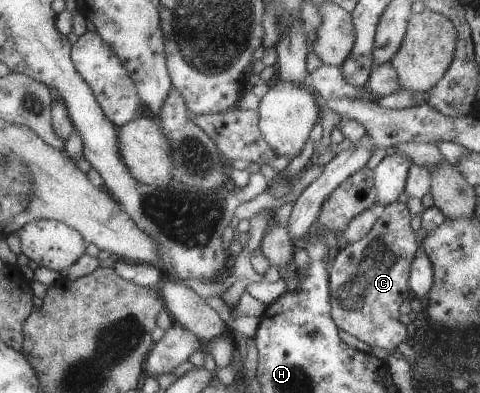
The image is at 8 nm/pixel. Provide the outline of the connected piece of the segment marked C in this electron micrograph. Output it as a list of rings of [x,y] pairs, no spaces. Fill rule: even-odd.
[[[392,202],[378,210],[370,231],[356,242],[342,244],[328,271],[330,319],[336,328],[354,336],[370,348],[379,347],[385,350],[388,355],[392,354],[399,343],[409,339],[405,325],[398,321],[398,309],[401,303],[408,301],[410,297],[410,263],[420,247],[414,237],[415,232],[410,227],[410,220],[410,213],[404,203]]]

